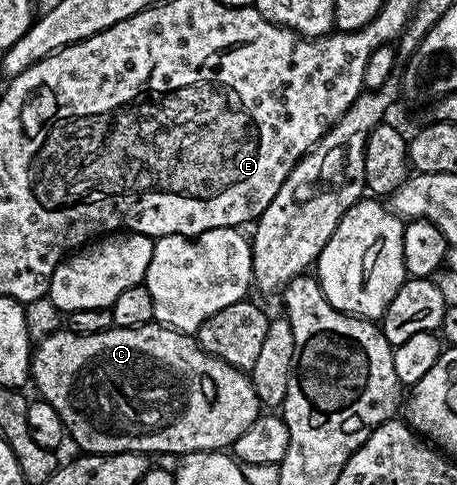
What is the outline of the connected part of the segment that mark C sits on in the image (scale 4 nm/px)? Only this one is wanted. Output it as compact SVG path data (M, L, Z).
M151 323L140 327L117 327L99 333L71 333L59 331L48 335L43 341L37 342L32 349L30 363L32 385L38 388L37 396L46 401L52 407L56 407L56 415L60 415L63 425L66 427L69 440L74 440L79 445L83 454L88 453L145 453L155 455L157 453L172 453L185 455L187 453L213 453L215 451L229 450L252 427L252 423L260 416L260 402L254 384L243 370L232 367L220 359L206 353L198 345L197 340L189 333L182 333L179 329L170 329L166 325Z

